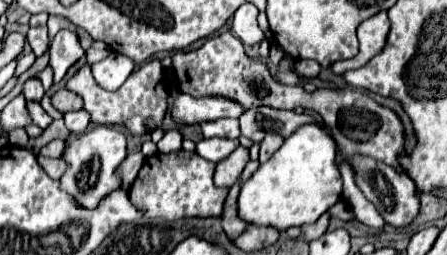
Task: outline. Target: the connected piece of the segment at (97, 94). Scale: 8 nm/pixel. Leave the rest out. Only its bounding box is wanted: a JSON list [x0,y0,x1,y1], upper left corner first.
[65,59,169,135]

